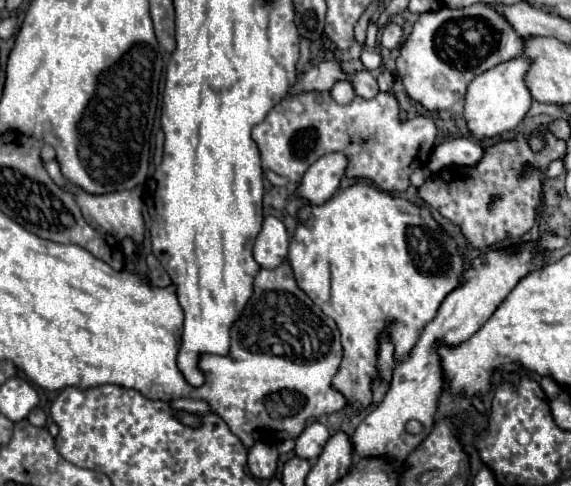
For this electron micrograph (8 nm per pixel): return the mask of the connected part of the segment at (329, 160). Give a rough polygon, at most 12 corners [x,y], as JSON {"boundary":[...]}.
{"boundary":[[320,157],[304,173],[294,197],[322,205],[336,193],[348,159]]}

